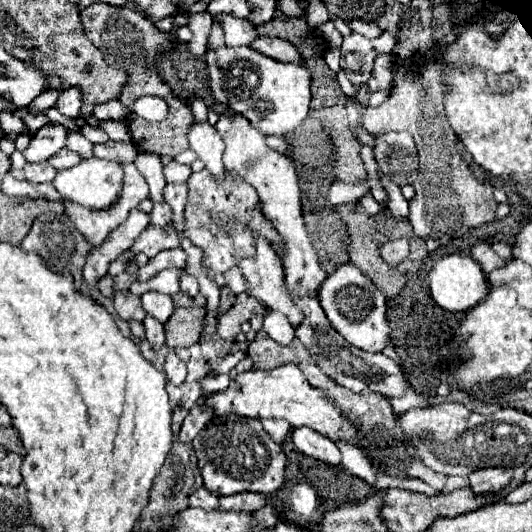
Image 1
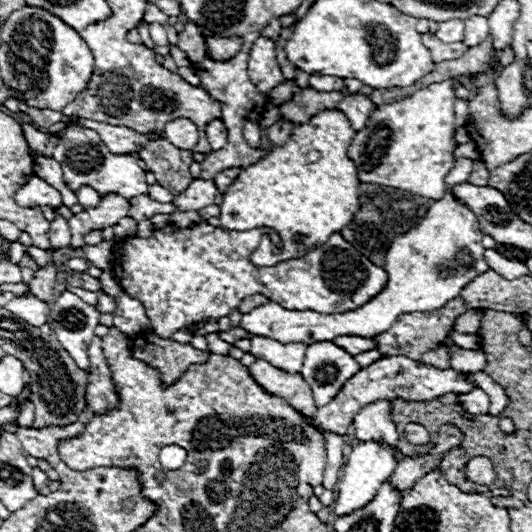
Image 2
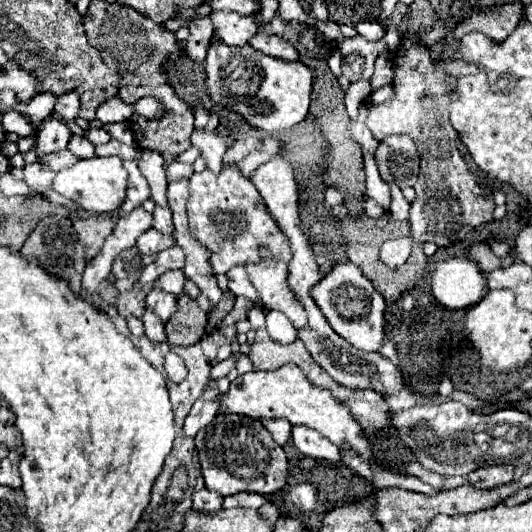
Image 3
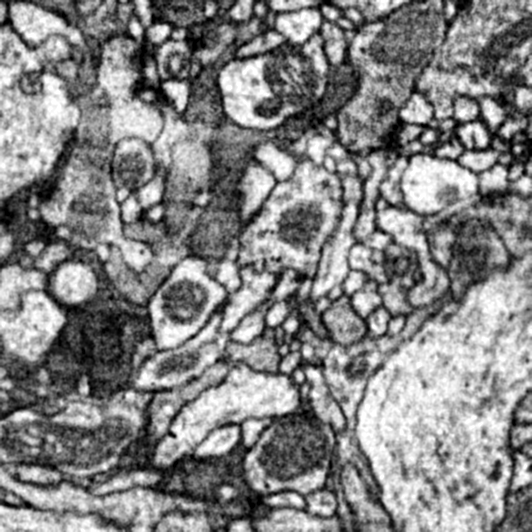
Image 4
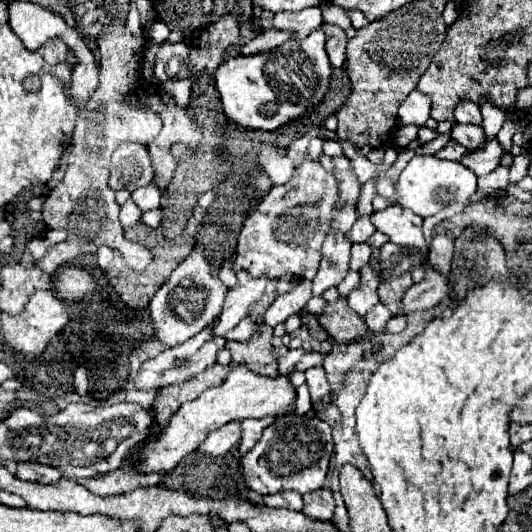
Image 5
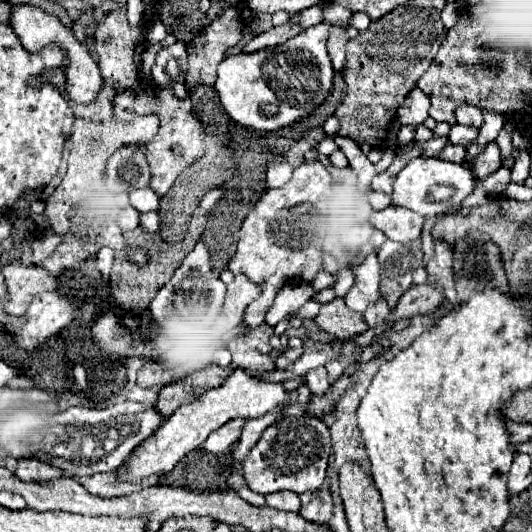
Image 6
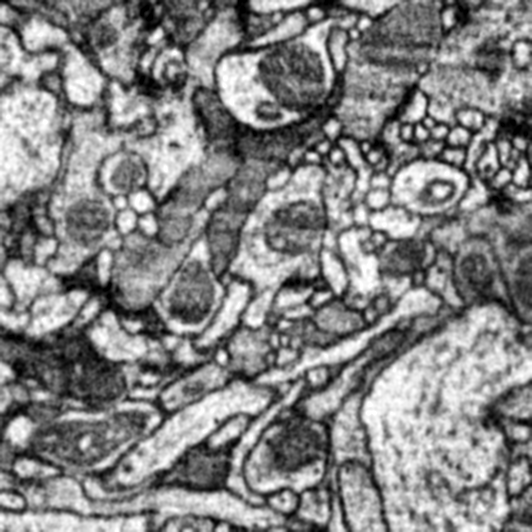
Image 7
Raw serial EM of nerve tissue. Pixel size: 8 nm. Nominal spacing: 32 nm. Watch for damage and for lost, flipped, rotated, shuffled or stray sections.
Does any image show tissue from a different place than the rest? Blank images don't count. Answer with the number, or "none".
2

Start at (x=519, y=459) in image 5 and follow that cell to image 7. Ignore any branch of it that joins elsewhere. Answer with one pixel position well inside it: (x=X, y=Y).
(x=520, y=479)

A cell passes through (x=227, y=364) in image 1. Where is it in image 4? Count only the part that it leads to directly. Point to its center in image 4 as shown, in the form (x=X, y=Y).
(x=327, y=411)

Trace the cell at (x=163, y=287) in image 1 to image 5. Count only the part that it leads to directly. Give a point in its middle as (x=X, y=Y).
(x=353, y=282)

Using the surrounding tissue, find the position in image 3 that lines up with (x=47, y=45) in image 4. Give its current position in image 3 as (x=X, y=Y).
(x=484, y=45)

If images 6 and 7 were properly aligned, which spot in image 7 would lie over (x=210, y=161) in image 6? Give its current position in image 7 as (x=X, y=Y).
(x=210, y=161)

